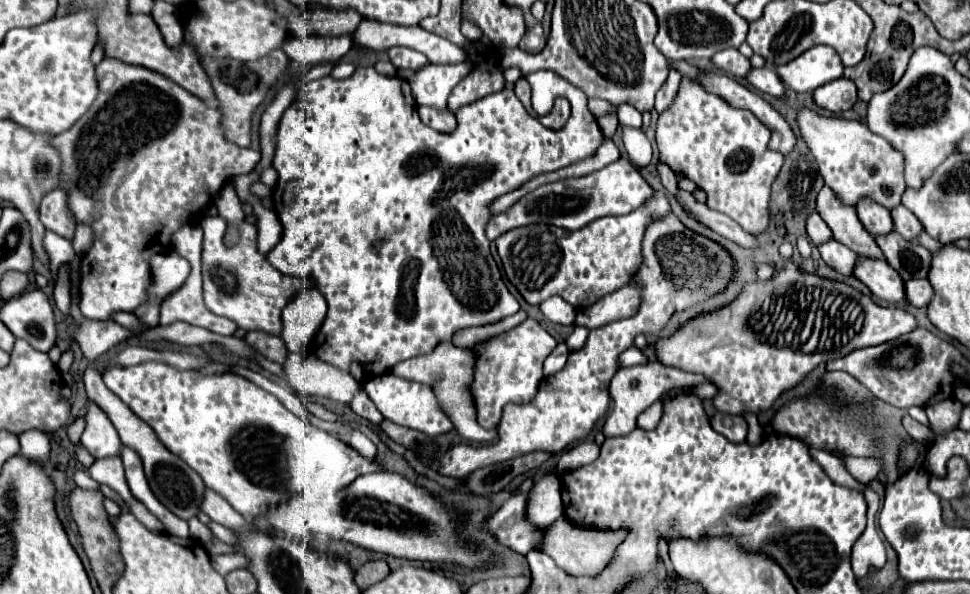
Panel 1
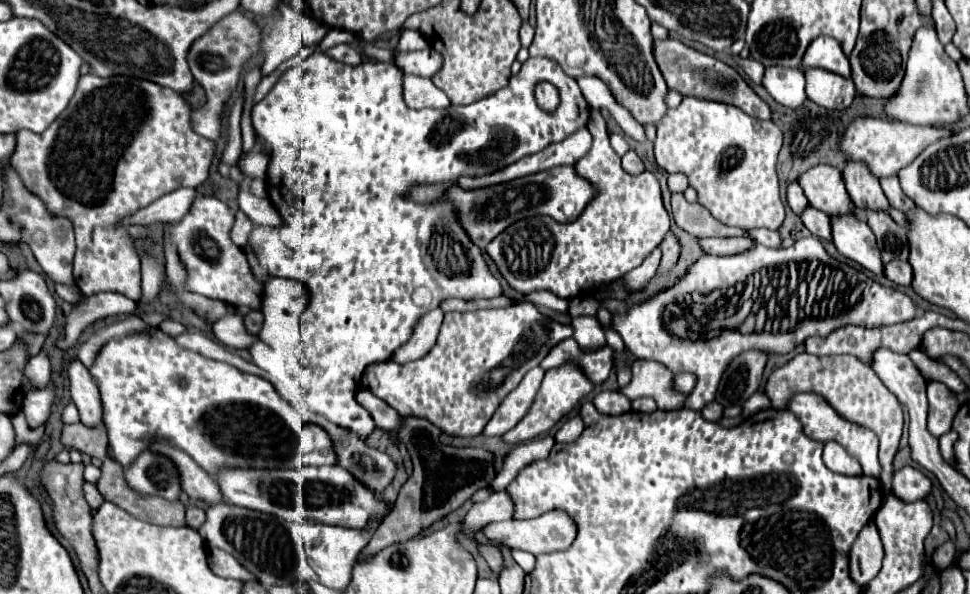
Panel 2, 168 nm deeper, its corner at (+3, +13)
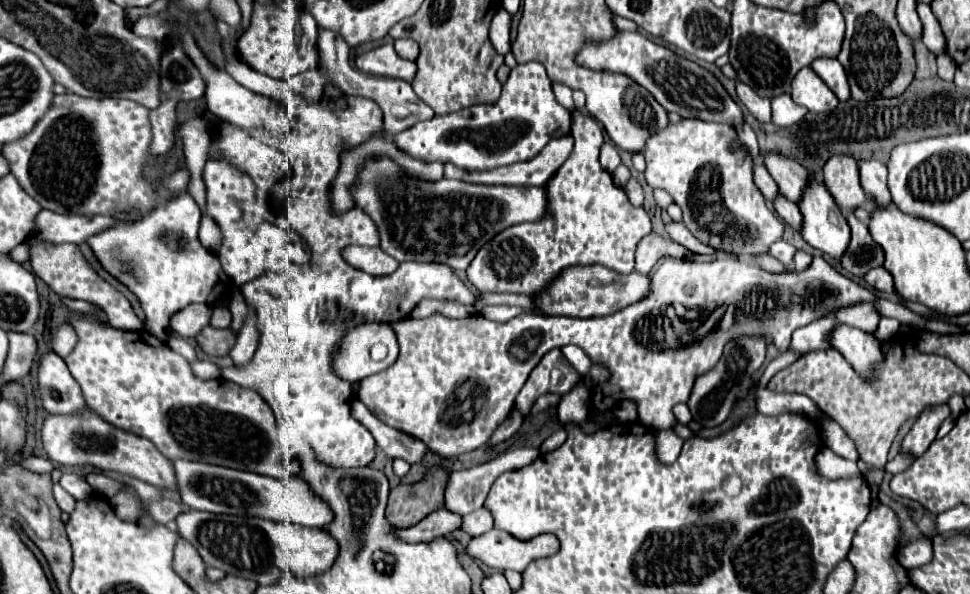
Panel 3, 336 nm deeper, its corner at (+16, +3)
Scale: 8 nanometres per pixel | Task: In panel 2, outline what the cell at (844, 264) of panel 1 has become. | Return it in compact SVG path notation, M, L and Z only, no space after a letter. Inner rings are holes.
M809 206L809 208L801 214L801 220L803 220L803 224L807 226L807 230L809 230L813 236L829 242L829 234L831 234L829 222L831 222L831 218L829 218L827 214L823 214L821 210Z

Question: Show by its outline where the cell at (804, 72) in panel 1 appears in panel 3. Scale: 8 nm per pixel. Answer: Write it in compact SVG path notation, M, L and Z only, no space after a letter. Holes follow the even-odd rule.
M818 58L812 62L810 68L828 84L828 88L838 96L840 102L850 100L848 78L842 64L836 58Z

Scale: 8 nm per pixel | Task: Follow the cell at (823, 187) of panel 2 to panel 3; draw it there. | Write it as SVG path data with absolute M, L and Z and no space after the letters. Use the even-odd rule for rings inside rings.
M766 152L764 166L768 168L770 176L778 184L780 194L792 202L798 202L802 196L802 190L808 184L810 172L804 166L800 166L796 160L780 156L778 152Z

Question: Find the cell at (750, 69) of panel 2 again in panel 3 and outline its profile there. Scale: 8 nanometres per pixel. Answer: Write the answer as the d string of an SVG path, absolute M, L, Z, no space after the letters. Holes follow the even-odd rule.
M742 82L736 84L736 92L738 92L740 102L750 110L750 114L752 114L758 122L764 122L764 124L770 122L770 118L772 118L770 100L760 98L748 84L742 84Z

